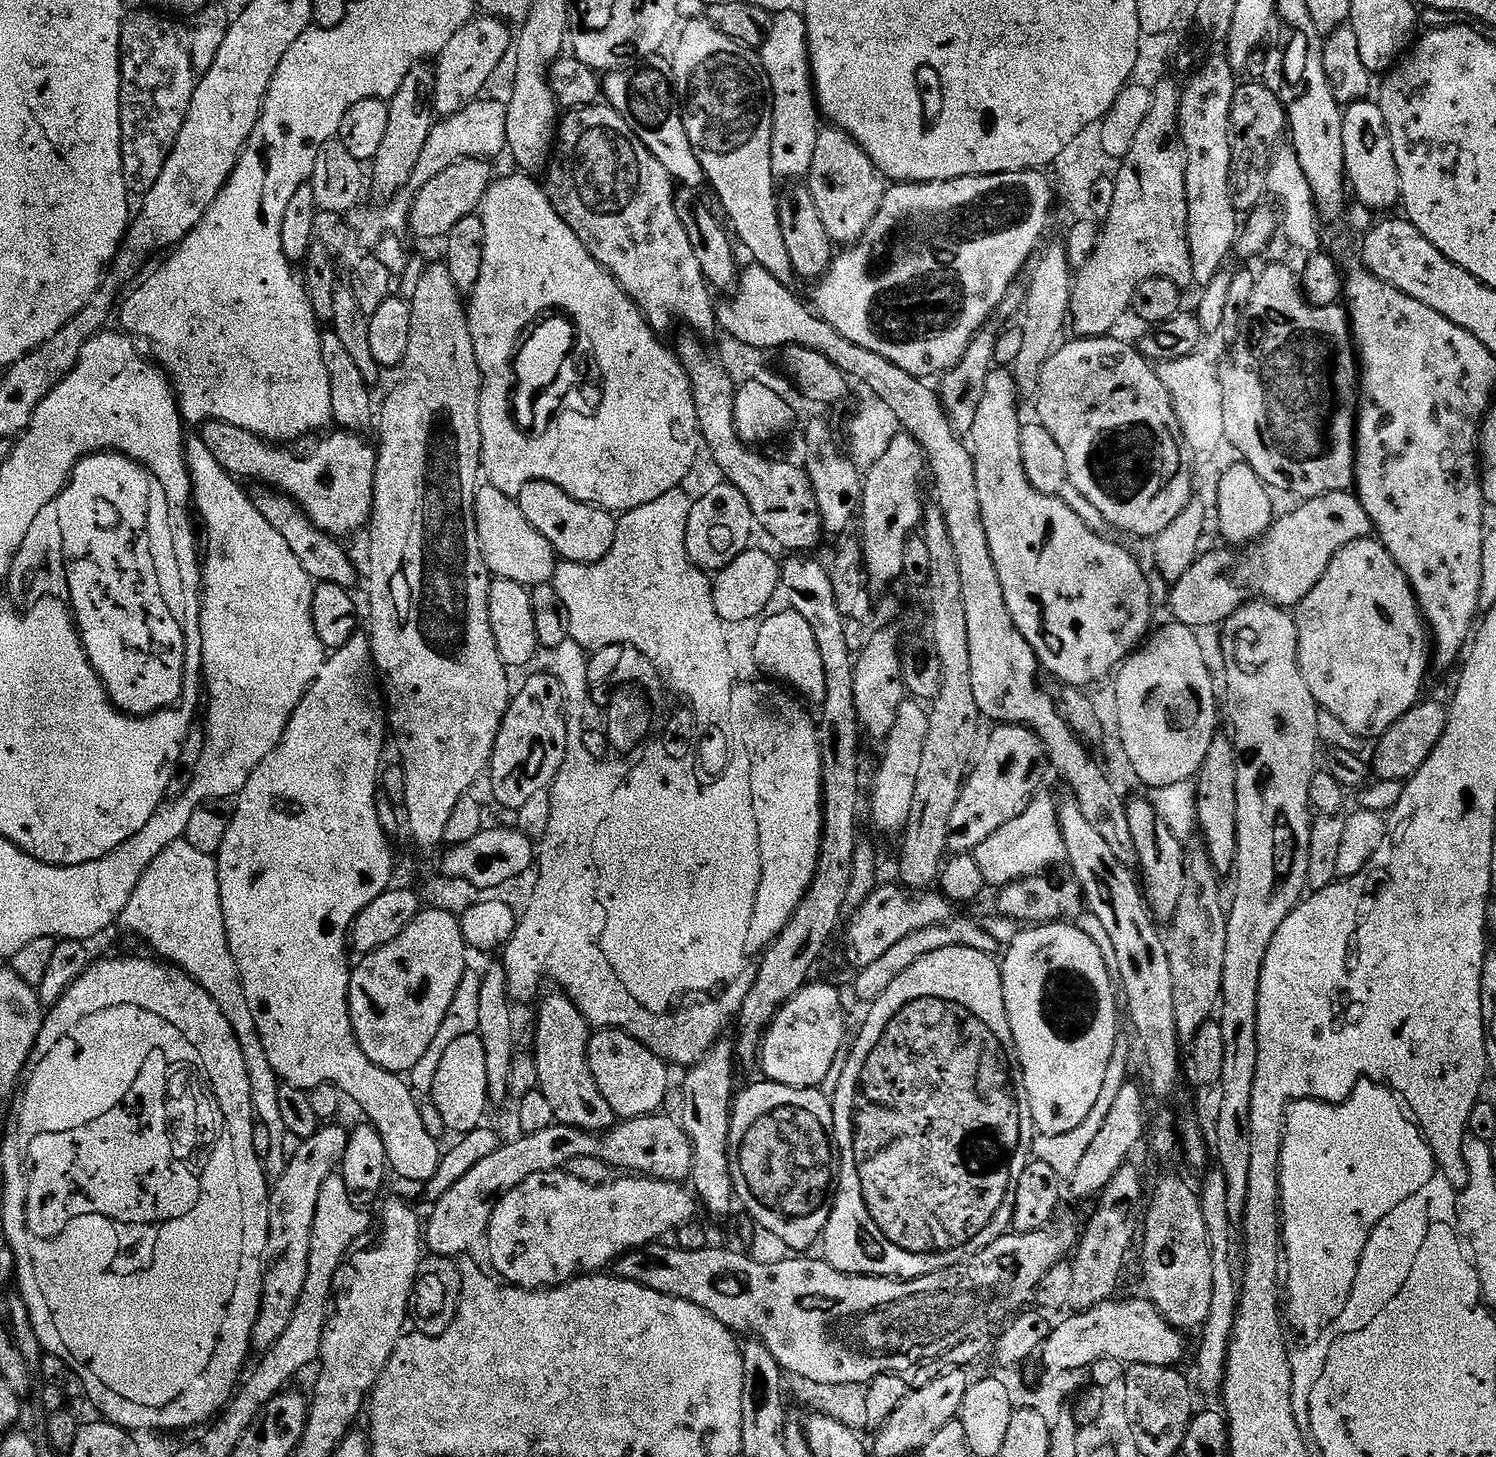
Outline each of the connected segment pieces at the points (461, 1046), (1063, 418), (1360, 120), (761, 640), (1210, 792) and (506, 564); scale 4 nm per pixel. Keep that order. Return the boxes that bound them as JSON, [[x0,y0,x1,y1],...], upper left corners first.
[[430,1032,490,1134],[1038,335,1193,538],[1342,98,1401,210],[752,611,826,706],[1196,734,1238,873],[476,486,558,590]]

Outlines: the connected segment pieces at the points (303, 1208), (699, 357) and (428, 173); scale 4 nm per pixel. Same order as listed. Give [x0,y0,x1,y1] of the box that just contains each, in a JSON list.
[[252,1122,349,1354],[678,334,822,554],[410,98,508,187]]

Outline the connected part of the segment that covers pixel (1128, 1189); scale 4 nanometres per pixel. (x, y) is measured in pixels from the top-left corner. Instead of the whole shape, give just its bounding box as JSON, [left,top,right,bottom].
[1068,1162,1146,1311]

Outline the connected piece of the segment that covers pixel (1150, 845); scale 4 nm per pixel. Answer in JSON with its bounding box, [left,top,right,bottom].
[1127,799,1186,922]

